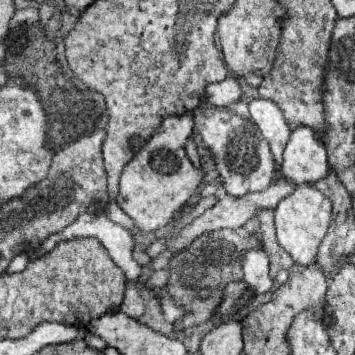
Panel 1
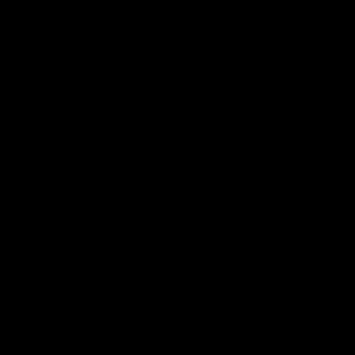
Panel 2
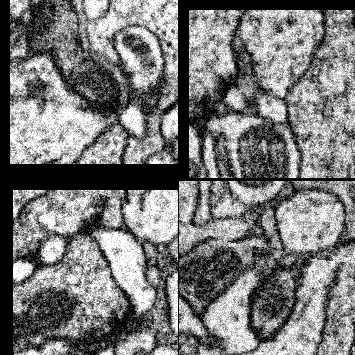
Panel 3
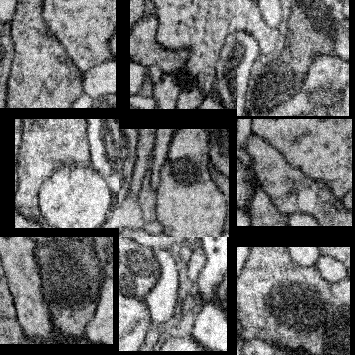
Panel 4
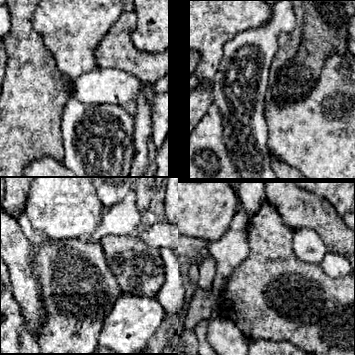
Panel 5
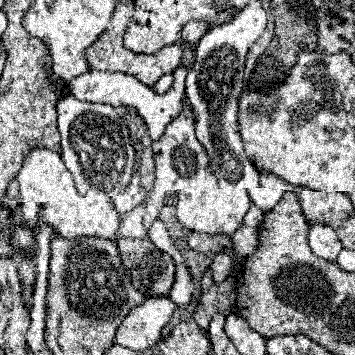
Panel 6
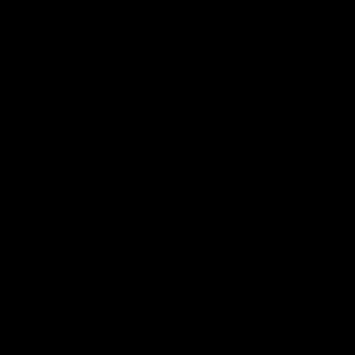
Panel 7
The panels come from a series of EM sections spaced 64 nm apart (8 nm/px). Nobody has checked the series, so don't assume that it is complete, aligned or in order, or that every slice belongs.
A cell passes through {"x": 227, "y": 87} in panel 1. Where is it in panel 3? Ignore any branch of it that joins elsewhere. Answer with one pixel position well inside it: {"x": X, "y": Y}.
{"x": 234, "y": 102}

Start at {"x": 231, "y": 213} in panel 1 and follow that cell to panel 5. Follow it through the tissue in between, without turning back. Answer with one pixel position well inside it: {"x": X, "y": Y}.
{"x": 160, "y": 235}

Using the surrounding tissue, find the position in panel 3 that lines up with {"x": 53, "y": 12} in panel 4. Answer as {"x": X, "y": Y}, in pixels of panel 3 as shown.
{"x": 318, "y": 34}

